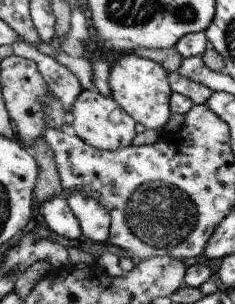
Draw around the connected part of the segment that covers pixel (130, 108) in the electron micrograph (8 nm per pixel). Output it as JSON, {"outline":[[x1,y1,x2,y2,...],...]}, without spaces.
{"outline":[[133,53,121,55,111,60,109,85,112,98,136,123,142,124,147,130,163,131,163,127,173,115,170,109,173,92,167,73,162,65,150,59,138,57]]}

